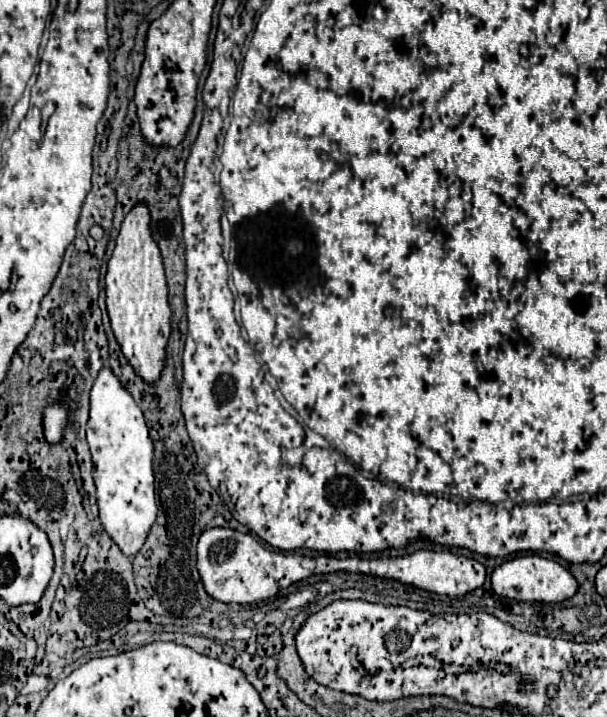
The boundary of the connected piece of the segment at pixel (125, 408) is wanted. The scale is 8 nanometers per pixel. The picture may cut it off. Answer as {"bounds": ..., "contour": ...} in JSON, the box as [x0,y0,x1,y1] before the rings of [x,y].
{"bounds":[87,367,157,557],"contour":[[[109,367],[99,371],[99,377],[91,389],[87,443],[95,463],[93,477],[97,485],[97,505],[103,529],[113,543],[117,543],[123,555],[135,557],[157,517],[153,441],[139,405]]]}

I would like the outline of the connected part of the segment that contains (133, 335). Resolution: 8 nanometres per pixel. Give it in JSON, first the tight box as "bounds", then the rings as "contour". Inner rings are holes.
{"bounds":[105,205,171,385],"contour":[[[137,205],[123,221],[117,247],[107,265],[105,277],[107,313],[115,339],[135,373],[153,385],[165,369],[165,347],[171,335],[171,309],[167,303],[167,283],[159,247],[149,233],[149,209]]]}

